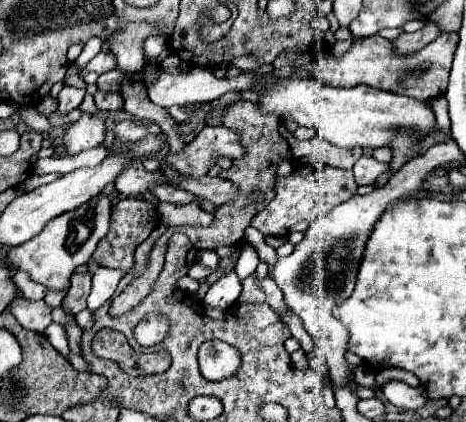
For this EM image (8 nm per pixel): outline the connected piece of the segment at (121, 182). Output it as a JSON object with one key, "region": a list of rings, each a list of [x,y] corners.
{"region":[[[138,159],[138,163],[134,163],[134,167],[126,167],[126,171],[122,171],[122,175],[114,181],[118,193],[122,193],[124,197],[140,197],[144,191],[148,191],[150,187],[156,185],[156,179],[160,177],[160,173],[148,173],[142,167],[142,161]]]}

